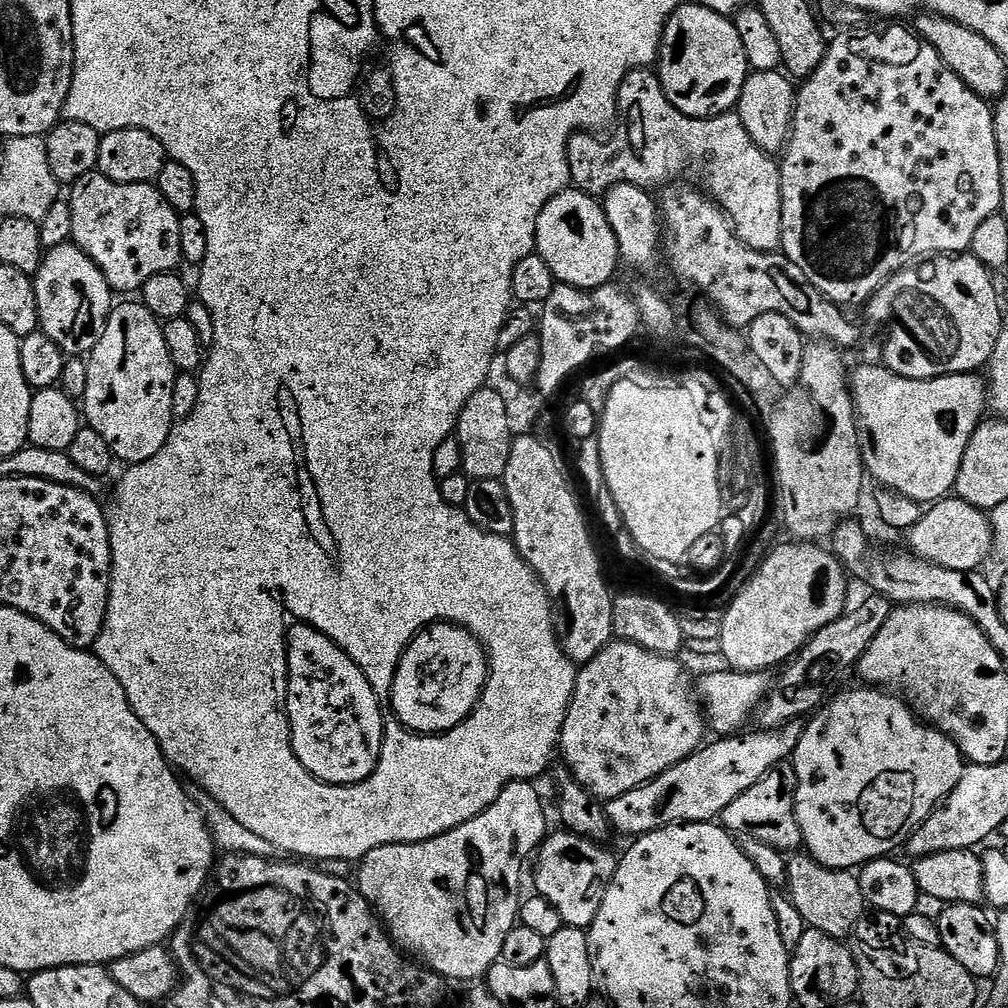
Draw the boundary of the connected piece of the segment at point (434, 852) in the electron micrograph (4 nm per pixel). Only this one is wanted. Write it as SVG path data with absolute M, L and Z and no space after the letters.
M515 780L505 786L482 814L470 818L470 822L462 822L462 826L446 834L417 844L378 846L378 850L370 850L370 854L359 861L360 893L368 899L396 947L443 976L445 981L487 977L493 964L499 961L506 934L517 927L522 899L520 871L524 868L524 859L539 849L549 831L536 786L527 780Z

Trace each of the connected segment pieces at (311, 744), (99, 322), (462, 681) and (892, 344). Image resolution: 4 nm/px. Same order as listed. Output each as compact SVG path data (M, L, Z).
M296 622L287 629L286 643L288 645L288 726L292 730L292 749L298 758L298 762L302 762L302 766L315 778L323 784L361 784L364 780L369 780L373 770L378 766L380 761L380 751L382 750L382 742L384 741L384 722L386 713L382 709L382 701L374 694L374 690L370 686L370 682L366 678L366 674L362 674L362 670L352 659L346 655L343 648L339 648L337 644L326 634L322 634L311 624Z
M75 243L59 244L43 253L40 269L34 273L34 283L40 315L39 331L49 336L64 351L65 357L80 358L91 353L92 347L100 338L100 333L104 331L108 314L114 307L114 293L104 281L104 275L98 270L96 263L81 248L77 248Z
M437 622L429 624L409 642L408 649L402 654L396 677L392 683L392 698L395 719L399 720L409 732L417 734L439 734L458 728L468 719L468 715L476 708L480 696L484 693L490 679L490 661L483 646L457 624Z
M971 254L932 258L896 271L866 305L869 318L878 327L884 328L883 367L902 378L915 380L933 380L939 376L953 376L959 372L975 373L983 369L992 357L1000 327L1006 318L1005 313L1000 313L1002 302L991 286L992 275L990 269Z

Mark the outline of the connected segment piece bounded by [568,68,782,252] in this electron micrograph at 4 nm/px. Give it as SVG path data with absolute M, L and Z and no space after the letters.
M639 68L633 72L628 72L626 78L622 82L618 94L616 95L616 118L614 121L614 129L616 133L613 134L609 140L595 140L595 135L586 132L576 132L568 139L568 174L571 183L579 188L581 192L585 192L588 196L595 196L597 198L603 197L604 193L612 189L615 184L633 184L639 188L646 188L649 190L659 189L661 186L668 186L673 183L675 176L693 176L695 183L707 195L711 196L713 200L719 204L725 214L728 215L728 220L732 223L732 228L736 231L736 236L746 246L750 246L759 252L775 252L780 248L780 239L782 238L782 190L780 189L780 166L779 163L769 153L762 151L756 145L754 140L750 138L750 134L746 134L746 126L742 126L742 118L735 111L724 112L721 116L714 116L707 120L699 120L693 116L682 114L672 105L669 100L664 97L664 91L660 85L657 73L648 68Z

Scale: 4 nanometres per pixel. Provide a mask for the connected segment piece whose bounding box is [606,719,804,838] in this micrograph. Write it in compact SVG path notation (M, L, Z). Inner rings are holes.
M799 719L787 721L782 730L772 730L776 732L752 732L745 740L741 738L716 738L705 743L703 747L692 753L687 760L678 762L670 770L658 774L649 780L648 783L622 794L618 798L607 801L606 813L609 825L616 828L627 838L639 838L645 836L647 832L653 832L659 828L668 828L671 824L703 824L717 819L754 782L758 782L768 771L785 763L795 753L800 735L804 733L804 724Z

